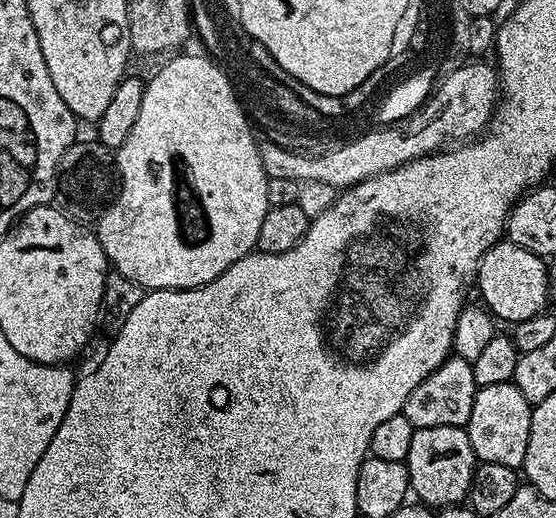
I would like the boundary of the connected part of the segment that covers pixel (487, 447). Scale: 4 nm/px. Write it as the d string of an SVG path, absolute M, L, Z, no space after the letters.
M512 382L478 388L467 425L471 450L478 461L520 469L527 458L527 438L531 434L532 417L532 407L527 406L523 394Z

